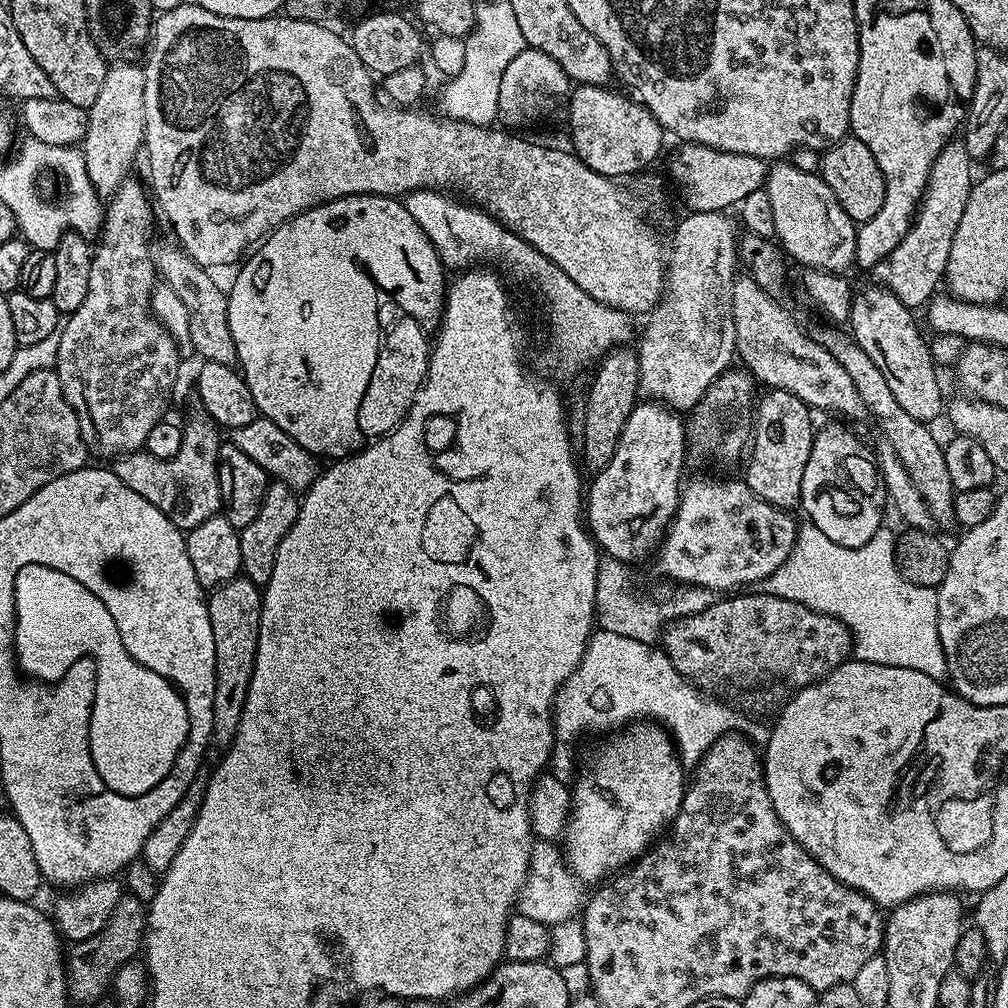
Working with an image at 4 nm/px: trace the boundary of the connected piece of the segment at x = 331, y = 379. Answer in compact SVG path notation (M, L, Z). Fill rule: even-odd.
M343 196L337 200L307 208L284 224L279 224L273 232L264 237L259 247L239 265L239 268L240 273L237 274L232 289L229 287L226 292L228 321L230 322L230 334L234 338L234 346L236 347L238 371L244 377L246 386L254 398L257 413L274 422L274 425L284 430L298 446L304 447L316 458L322 458L322 456L343 458L354 452L359 452L366 437L362 434L362 430L358 430L358 406L362 406L362 394L366 394L366 386L370 386L370 374L374 374L374 362L382 339L380 304L376 301L375 280L396 280L398 291L420 292L421 304L410 308L411 315L424 322L429 322L428 320L439 321L440 315L444 312L444 297L446 295L444 275L446 275L446 269L440 260L440 255L434 250L430 238L426 238L422 226L418 226L418 222L414 222L410 210L406 210L406 206L399 199L391 196Z

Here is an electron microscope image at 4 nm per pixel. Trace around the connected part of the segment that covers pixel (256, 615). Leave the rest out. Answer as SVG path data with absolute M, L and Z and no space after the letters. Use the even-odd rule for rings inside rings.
M241 574L230 582L211 589L207 602L210 630L214 630L214 658L216 659L211 743L227 746L231 744L238 730L238 722L242 722L242 710L246 706L250 678L254 674L256 665L262 588L261 585Z

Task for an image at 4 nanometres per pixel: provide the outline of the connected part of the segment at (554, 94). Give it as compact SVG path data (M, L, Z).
M525 46L522 54L510 61L510 66L502 73L502 87L498 89L499 123L508 130L520 130L523 124L532 124L551 112L565 107L570 95L570 81L566 70L550 58L550 54L542 54L542 50L534 50Z

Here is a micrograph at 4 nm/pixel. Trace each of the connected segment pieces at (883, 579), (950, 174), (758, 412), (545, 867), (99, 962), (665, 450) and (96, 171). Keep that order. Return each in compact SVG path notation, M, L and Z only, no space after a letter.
M807 522L801 523L796 529L796 541L786 558L786 562L782 562L782 566L778 566L778 570L774 570L774 574L770 574L764 579L762 588L763 591L774 594L778 598L790 598L790 602L802 602L802 606L806 606L810 610L818 610L822 614L830 614L834 618L838 618L852 632L852 650L857 660L918 670L922 674L941 682L948 680L946 658L942 650L942 642L938 638L938 598L936 597L936 589L918 586L912 584L906 578L902 578L902 574L896 568L894 559L894 532L891 532L888 526L880 527L874 534L874 538L870 538L870 542L866 542L866 546L847 548L846 546L838 546L838 542L830 542L830 538L826 538L826 534L822 534L822 530L818 530L818 526Z
M953 138L934 160L924 197L916 210L910 230L898 246L874 269L879 283L897 296L907 308L923 309L933 296L937 295L944 279L946 262L950 258L950 246L954 242L954 230L962 222L966 202L972 193L974 161L966 150L963 139Z
M774 388L765 393L754 404L752 438L746 456L748 465L744 468L742 479L750 486L750 490L754 490L754 494L758 494L758 498L770 502L775 508L792 510L800 502L802 474L805 473L812 448L814 412L789 392Z
M536 840L532 845L532 858L528 867L528 880L516 897L519 915L534 918L534 922L546 925L575 920L586 903L586 888L568 866L561 849L550 840Z
M121 895L114 914L106 918L106 926L90 938L77 940L67 949L64 976L68 980L68 998L73 1005L95 1005L109 991L114 974L127 960L137 959L144 942L145 905L138 898Z
M659 402L637 403L630 418L626 418L626 426L622 426L614 458L610 458L608 465L591 477L592 485L586 488L586 527L607 555L631 562L642 559L651 548L653 551L659 545L680 504L684 452L686 456L685 421L673 409Z
M116 62L111 65L106 74L106 82L102 82L102 91L94 98L94 106L87 109L88 125L82 141L84 157L86 158L86 174L90 174L90 182L94 190L102 198L111 198L120 183L129 175L128 167L136 154L140 154L144 142L144 95L146 94L146 78L144 69L139 63Z

